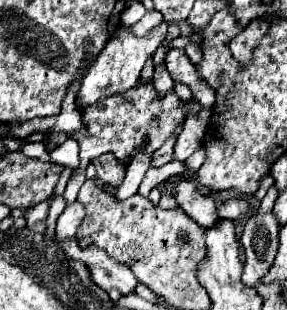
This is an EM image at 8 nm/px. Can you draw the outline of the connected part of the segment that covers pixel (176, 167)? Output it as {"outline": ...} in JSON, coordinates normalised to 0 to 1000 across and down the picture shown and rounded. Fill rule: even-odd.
{"outline":[[[589,519],[582,532],[568,532],[568,539],[554,539],[554,545],[519,545],[519,552],[505,558],[491,597],[484,597],[481,623],[519,629],[526,603],[547,603],[561,584],[575,584],[575,577],[596,565],[596,552],[631,552],[631,532],[638,532],[638,526],[624,526],[624,519]]]}

